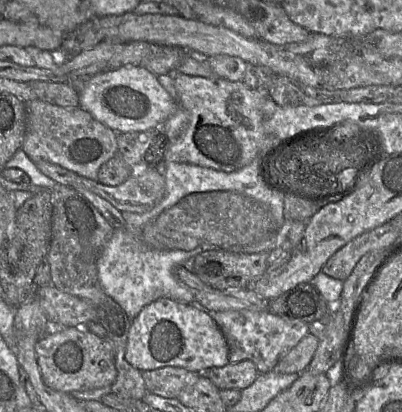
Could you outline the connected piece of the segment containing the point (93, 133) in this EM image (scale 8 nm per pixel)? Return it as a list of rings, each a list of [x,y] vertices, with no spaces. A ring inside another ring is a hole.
[[[35,99],[26,104],[26,131],[21,149],[34,162],[47,161],[97,181],[99,168],[118,154],[117,134],[81,108],[64,108]]]

